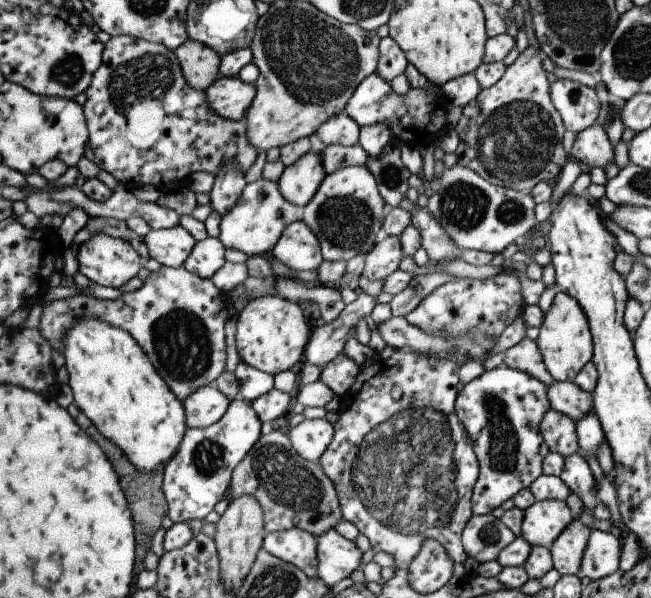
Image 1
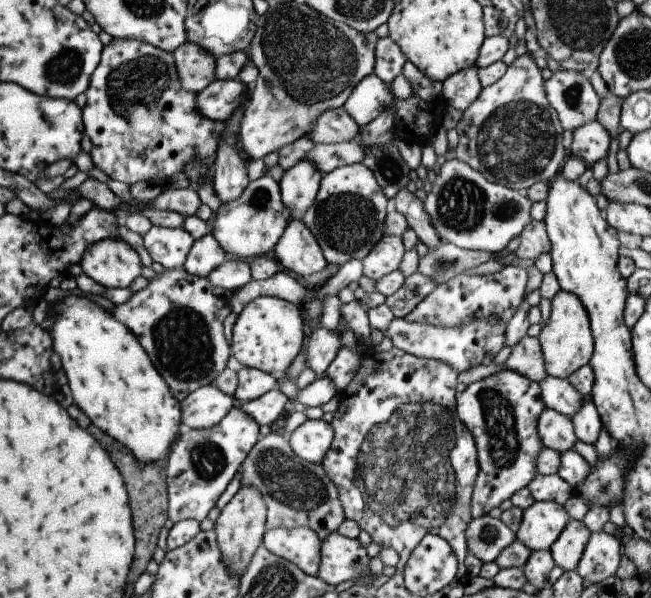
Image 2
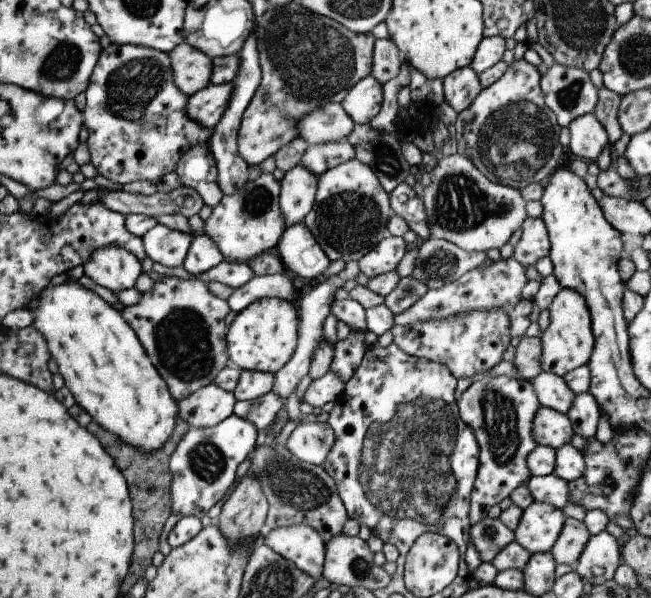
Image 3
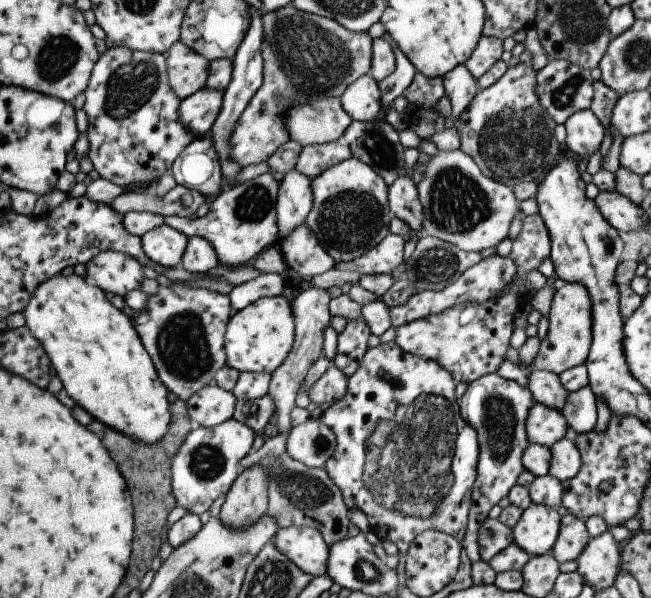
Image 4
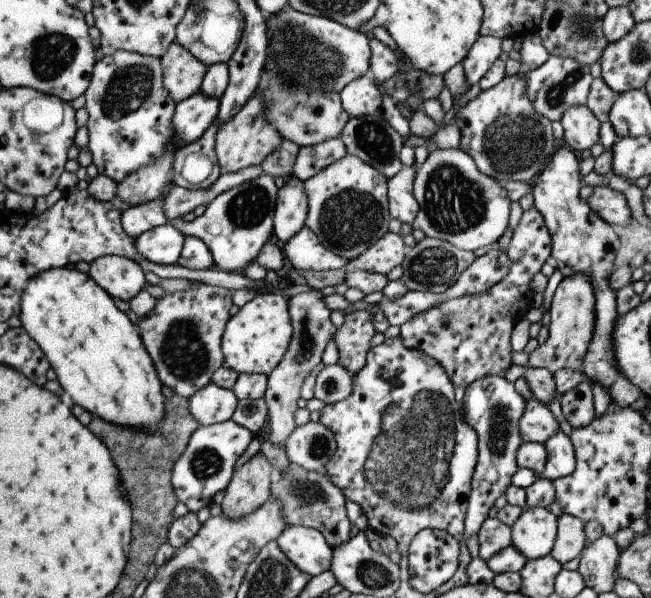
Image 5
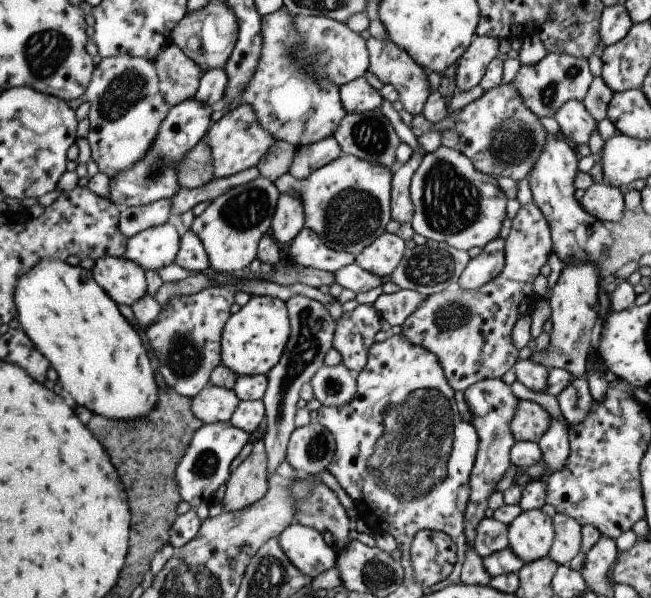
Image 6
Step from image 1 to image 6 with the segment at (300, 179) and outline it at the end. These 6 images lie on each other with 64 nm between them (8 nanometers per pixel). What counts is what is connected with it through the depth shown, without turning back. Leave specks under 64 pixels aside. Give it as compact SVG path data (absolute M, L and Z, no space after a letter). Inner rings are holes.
M279 194L270 220L270 235L279 244L289 244L303 227L304 216L301 200L293 194Z

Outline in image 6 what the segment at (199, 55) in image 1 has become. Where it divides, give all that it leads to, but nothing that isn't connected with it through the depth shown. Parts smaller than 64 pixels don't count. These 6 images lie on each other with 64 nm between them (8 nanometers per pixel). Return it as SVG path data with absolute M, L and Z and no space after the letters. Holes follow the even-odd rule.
M169 43L153 59L157 72L157 88L166 104L175 106L195 96L201 78L197 62L193 62L185 49Z

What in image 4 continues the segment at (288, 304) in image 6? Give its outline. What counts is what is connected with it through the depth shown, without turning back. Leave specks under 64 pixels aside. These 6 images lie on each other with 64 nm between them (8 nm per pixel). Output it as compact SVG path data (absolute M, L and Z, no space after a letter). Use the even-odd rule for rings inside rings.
M303 285L299 294L290 302L294 324L293 346L291 346L289 354L285 356L285 360L270 374L269 390L266 392L267 396L273 400L273 406L275 406L273 410L275 410L275 426L277 426L278 433L287 432L291 428L289 412L295 406L297 390L299 390L299 386L301 386L311 364L319 356L322 356L323 330L327 328L327 324L330 324L332 317L327 308L329 300L331 298L325 288L317 289Z

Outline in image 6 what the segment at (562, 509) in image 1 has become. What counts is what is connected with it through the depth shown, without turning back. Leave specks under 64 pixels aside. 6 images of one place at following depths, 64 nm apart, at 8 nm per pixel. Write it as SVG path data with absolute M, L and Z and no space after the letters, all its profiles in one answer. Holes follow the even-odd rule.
M543 510L519 513L507 527L508 547L523 563L547 557L553 542L553 520Z

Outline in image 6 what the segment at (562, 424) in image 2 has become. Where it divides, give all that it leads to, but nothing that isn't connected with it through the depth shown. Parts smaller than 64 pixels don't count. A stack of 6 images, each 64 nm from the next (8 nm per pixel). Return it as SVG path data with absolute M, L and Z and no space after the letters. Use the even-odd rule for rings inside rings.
M517 399L515 416L511 418L511 436L515 441L537 442L547 430L551 417L539 404Z

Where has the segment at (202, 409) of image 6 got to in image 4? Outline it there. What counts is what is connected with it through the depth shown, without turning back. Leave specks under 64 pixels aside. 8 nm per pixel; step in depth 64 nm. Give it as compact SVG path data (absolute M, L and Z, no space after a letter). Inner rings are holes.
M212 382L185 400L185 410L194 426L209 428L232 418L235 402L232 392Z

